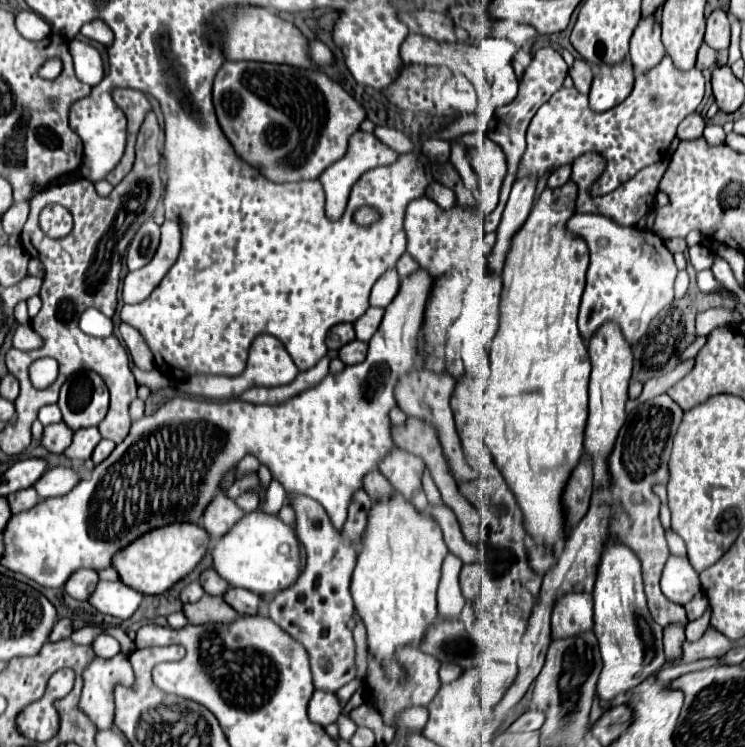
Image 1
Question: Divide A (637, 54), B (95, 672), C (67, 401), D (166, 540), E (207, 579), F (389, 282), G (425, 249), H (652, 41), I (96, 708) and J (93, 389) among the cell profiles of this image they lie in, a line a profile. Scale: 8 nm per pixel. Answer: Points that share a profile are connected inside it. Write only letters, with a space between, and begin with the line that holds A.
A H
B I
C J
D
E
F
G

